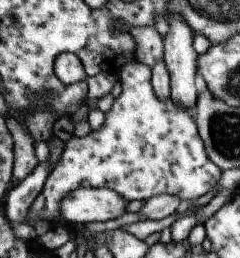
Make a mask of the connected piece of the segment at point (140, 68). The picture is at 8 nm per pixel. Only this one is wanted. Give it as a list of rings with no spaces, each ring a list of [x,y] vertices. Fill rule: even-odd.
[[[138,61],[130,62],[124,65],[120,72],[122,91],[115,99],[113,108],[105,115],[104,125],[98,131],[90,131],[83,138],[74,136],[64,145],[64,150],[54,165],[55,168],[46,180],[43,192],[30,208],[26,222],[34,226],[38,221],[49,224],[58,219],[61,216],[64,198],[80,188],[110,188],[129,202],[135,199],[140,201],[143,199],[146,202],[160,194],[170,194],[178,196],[184,204],[206,195],[212,187],[219,185],[224,171],[208,155],[207,146],[200,135],[194,114],[186,107],[178,105],[171,97],[168,100],[161,100],[156,95],[152,83],[153,68],[149,65]]]

